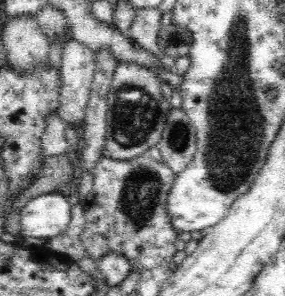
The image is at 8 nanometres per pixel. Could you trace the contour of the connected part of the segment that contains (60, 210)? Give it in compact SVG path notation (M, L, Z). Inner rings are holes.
M60 194L30 200L20 213L22 237L51 240L63 235L72 219L72 204Z

